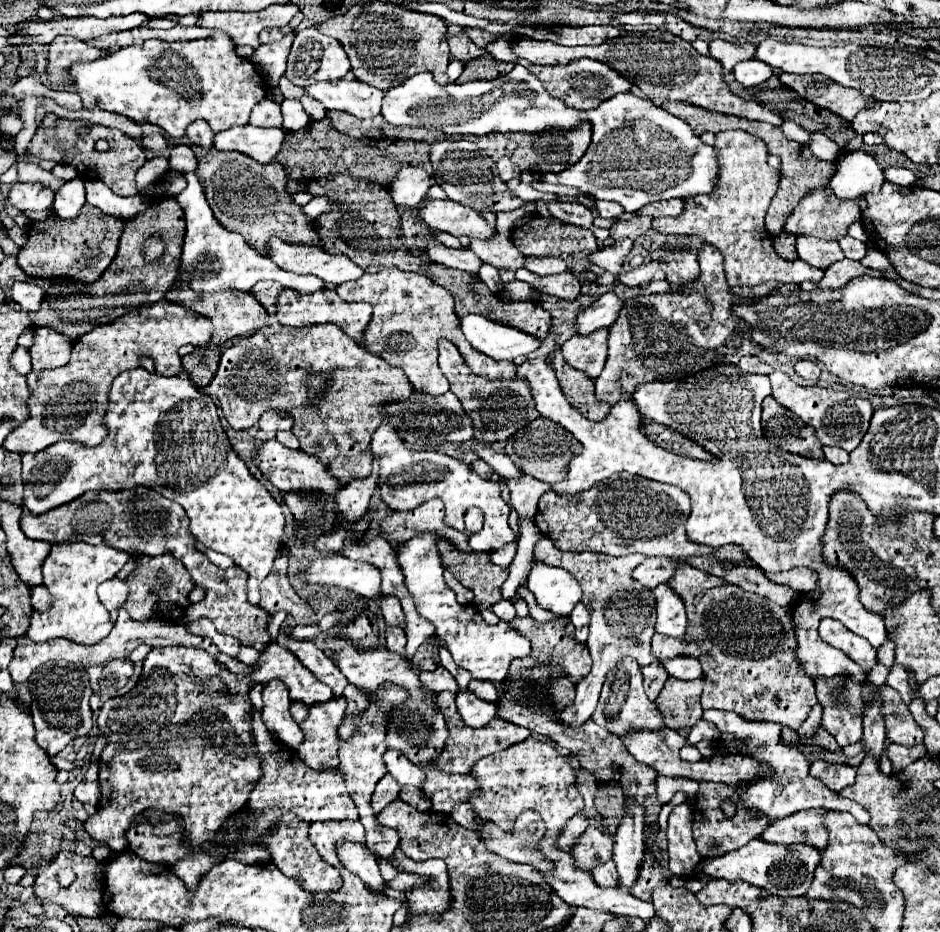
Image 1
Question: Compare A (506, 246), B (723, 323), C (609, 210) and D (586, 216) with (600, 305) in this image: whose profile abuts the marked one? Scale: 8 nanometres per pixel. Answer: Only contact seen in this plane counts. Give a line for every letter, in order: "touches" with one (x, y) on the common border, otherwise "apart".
A: apart
B: touches (618, 314)
C: apart
D: apart

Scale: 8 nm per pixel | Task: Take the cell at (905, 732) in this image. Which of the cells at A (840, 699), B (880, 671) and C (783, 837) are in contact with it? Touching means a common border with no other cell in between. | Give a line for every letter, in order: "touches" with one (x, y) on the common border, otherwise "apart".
A: touches (861, 701)
B: touches (876, 685)
C: apart

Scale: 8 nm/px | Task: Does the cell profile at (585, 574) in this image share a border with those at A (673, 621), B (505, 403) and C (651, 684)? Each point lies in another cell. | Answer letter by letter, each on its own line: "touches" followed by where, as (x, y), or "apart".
A: touches (655, 611)
B: apart
C: touches (658, 663)

